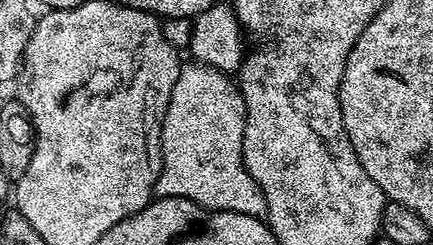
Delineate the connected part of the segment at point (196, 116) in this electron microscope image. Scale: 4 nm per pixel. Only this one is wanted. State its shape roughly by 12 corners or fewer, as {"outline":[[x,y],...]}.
{"outline":[[181,65],[156,198],[263,219],[248,113],[223,70]]}

